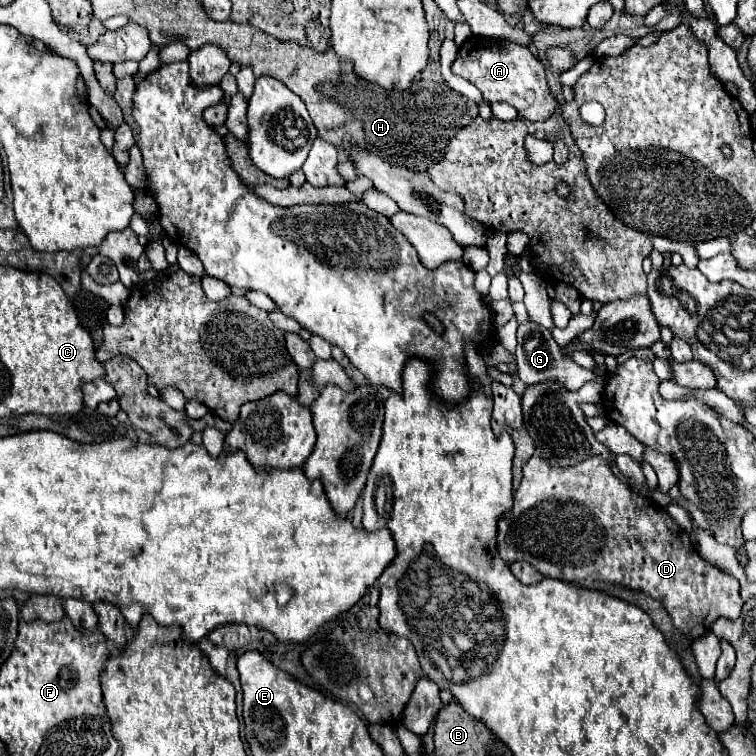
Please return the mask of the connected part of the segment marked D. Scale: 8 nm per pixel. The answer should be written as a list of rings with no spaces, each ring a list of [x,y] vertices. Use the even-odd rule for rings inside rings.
[[[531,456],[523,466],[523,480],[513,492],[513,500],[513,508],[499,520],[497,534],[497,550],[509,564],[523,560],[537,568],[543,576],[563,582],[579,584],[585,578],[591,578],[641,590],[663,602],[665,610],[673,618],[675,628],[689,640],[703,636],[717,618],[735,620],[741,614],[744,601],[741,600],[739,582],[703,560],[689,534],[685,530],[681,532],[681,528],[653,500],[619,482],[601,456],[593,456],[569,468],[555,468],[543,458]]]

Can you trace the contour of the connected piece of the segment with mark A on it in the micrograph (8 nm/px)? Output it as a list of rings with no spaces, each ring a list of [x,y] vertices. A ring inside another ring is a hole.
[[[471,36],[459,48],[451,72],[475,84],[487,102],[507,102],[519,112],[521,118],[531,122],[547,120],[557,106],[547,88],[545,68],[541,60],[535,58],[527,46],[509,40],[489,40],[489,38]]]

